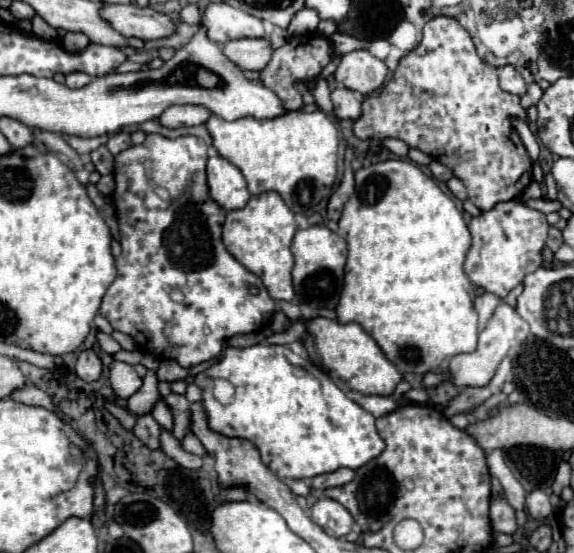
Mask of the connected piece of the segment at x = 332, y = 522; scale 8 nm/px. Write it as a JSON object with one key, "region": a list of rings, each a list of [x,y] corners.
{"region":[[[329,497],[319,499],[311,507],[311,519],[333,537],[345,537],[353,527],[351,513],[341,503]]]}

